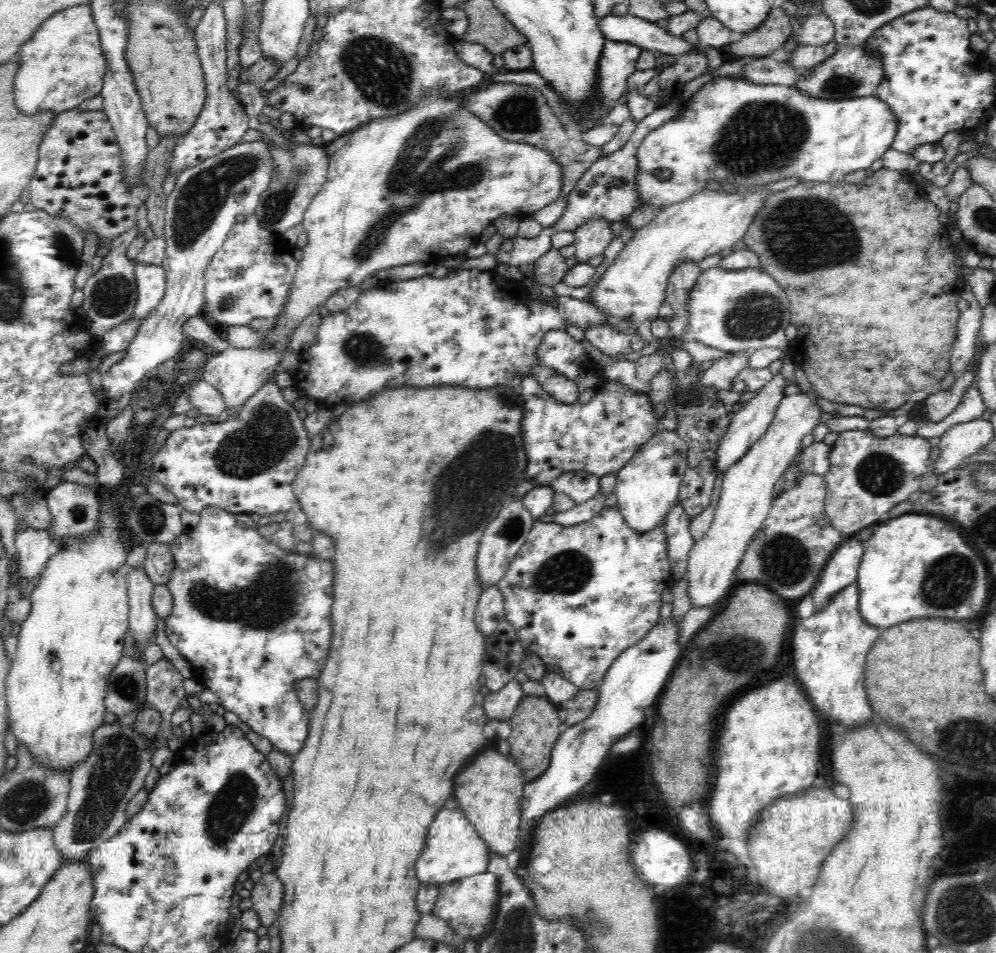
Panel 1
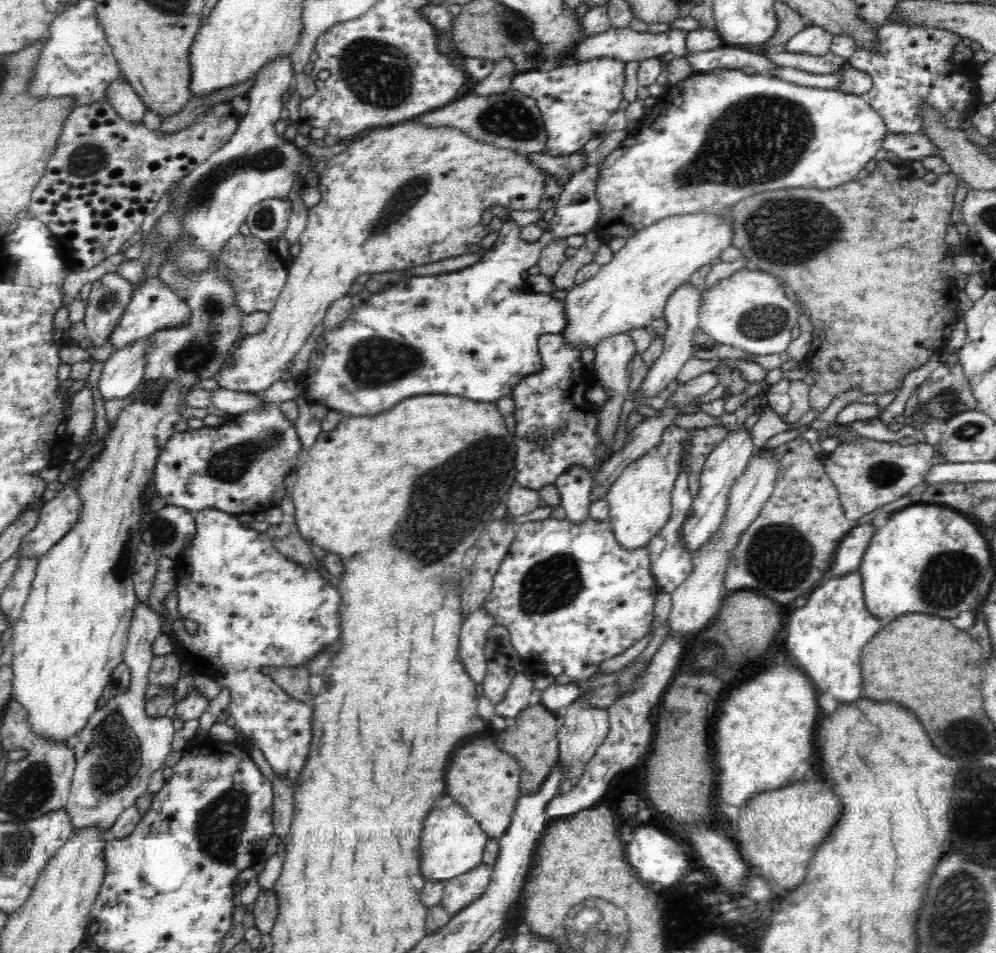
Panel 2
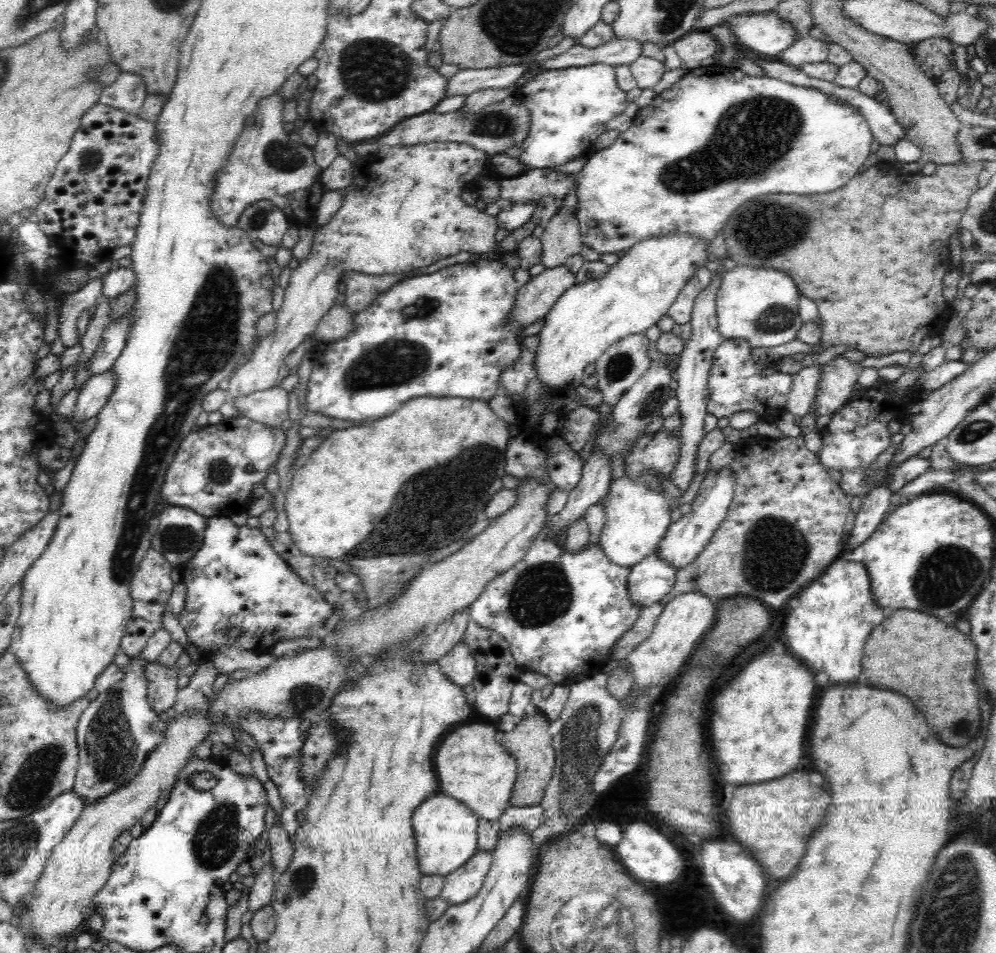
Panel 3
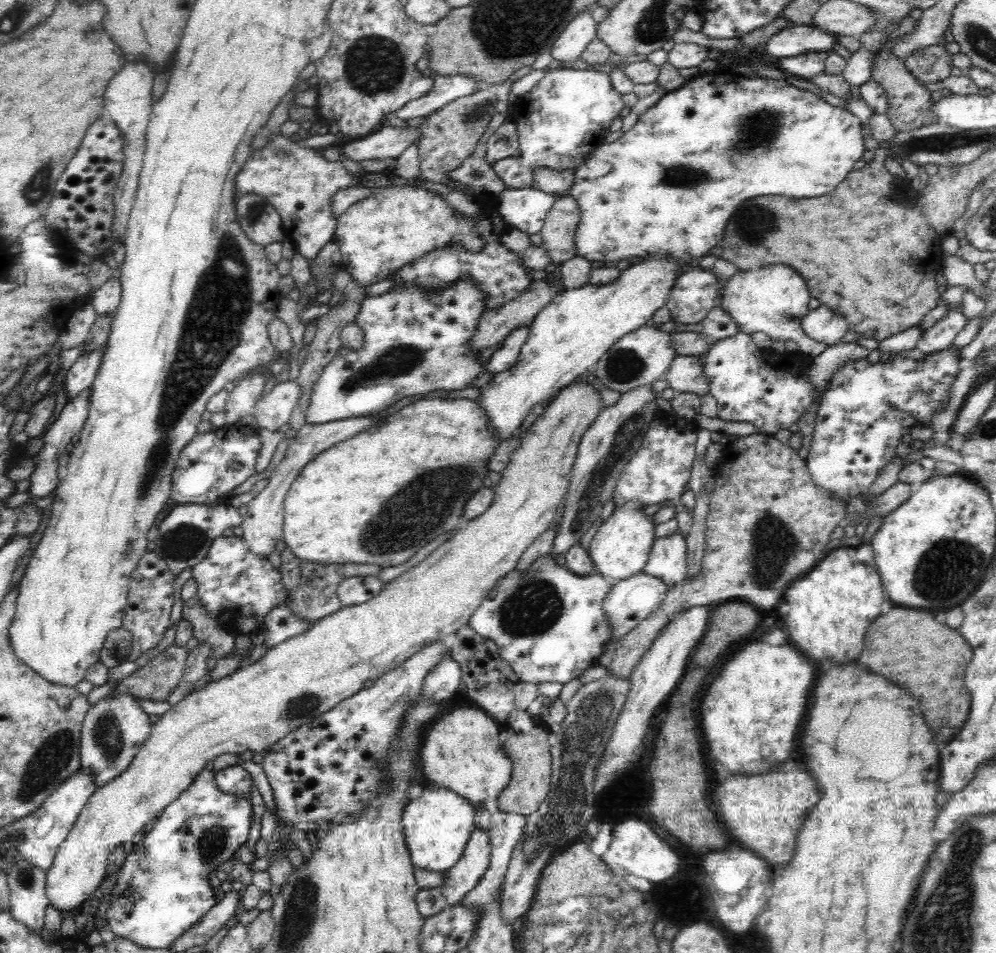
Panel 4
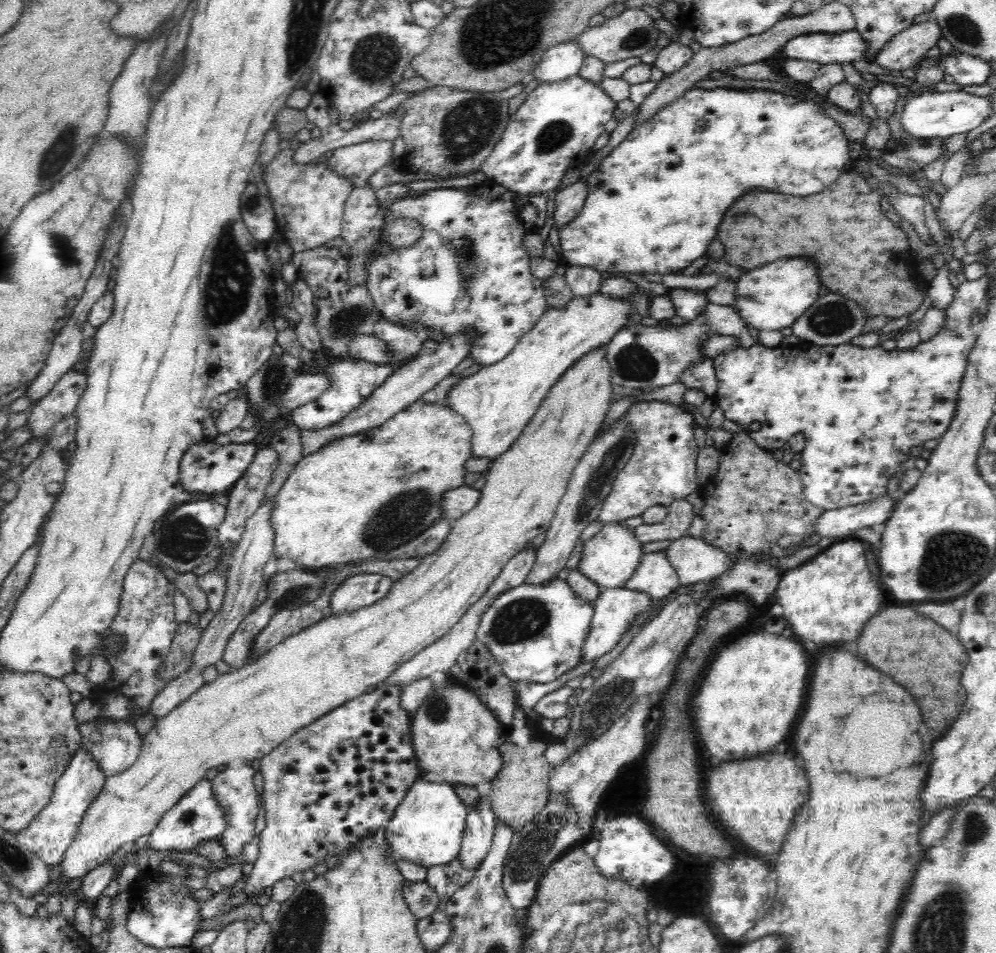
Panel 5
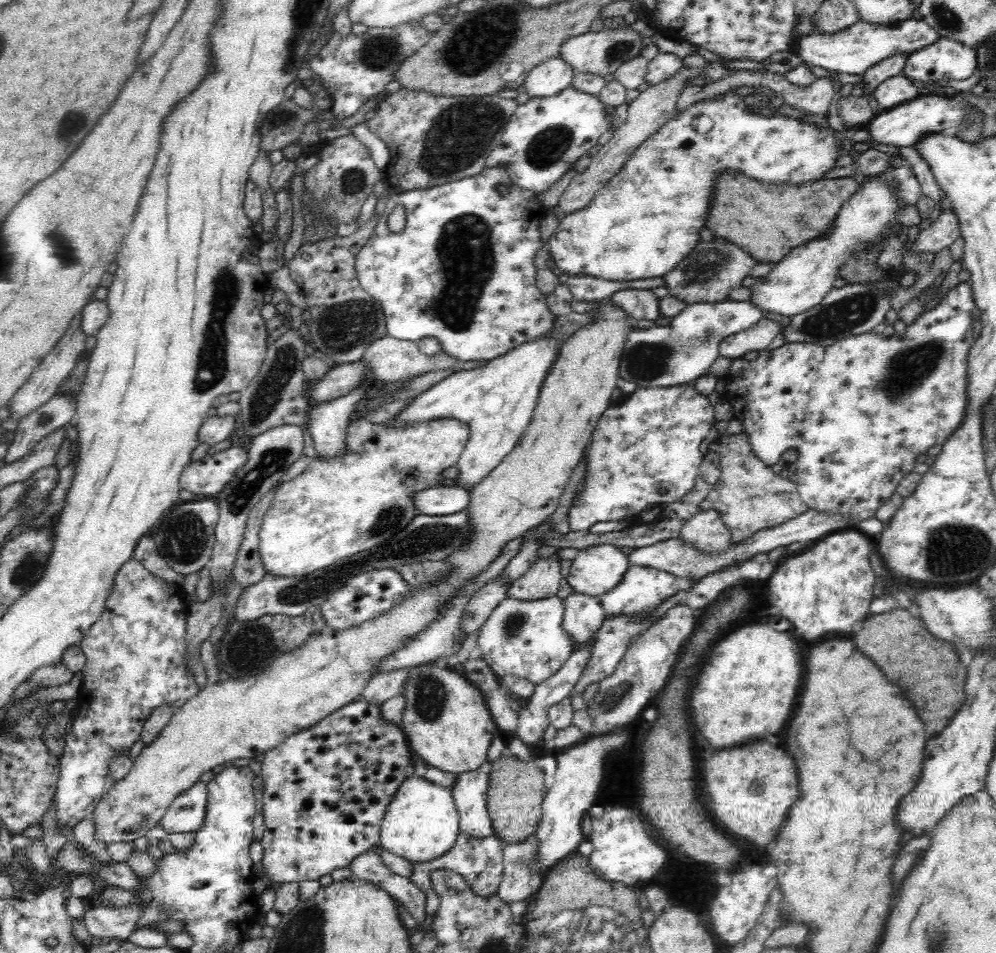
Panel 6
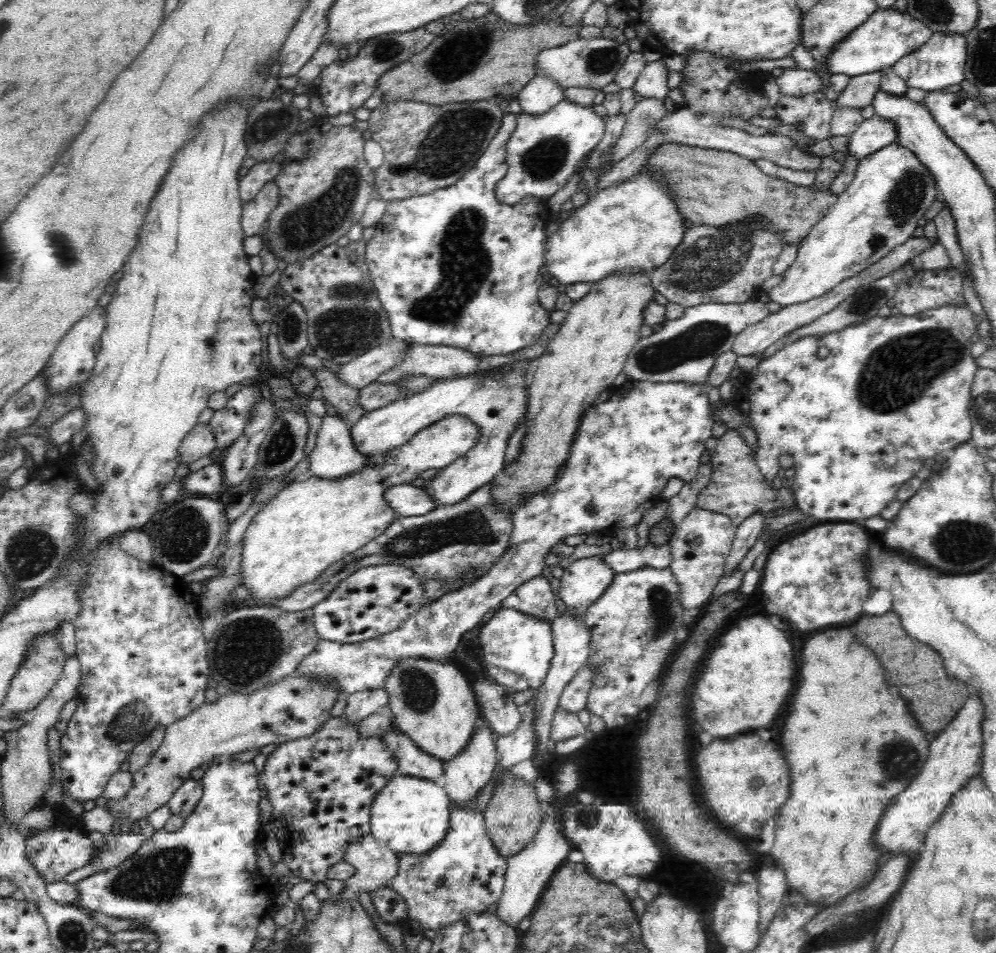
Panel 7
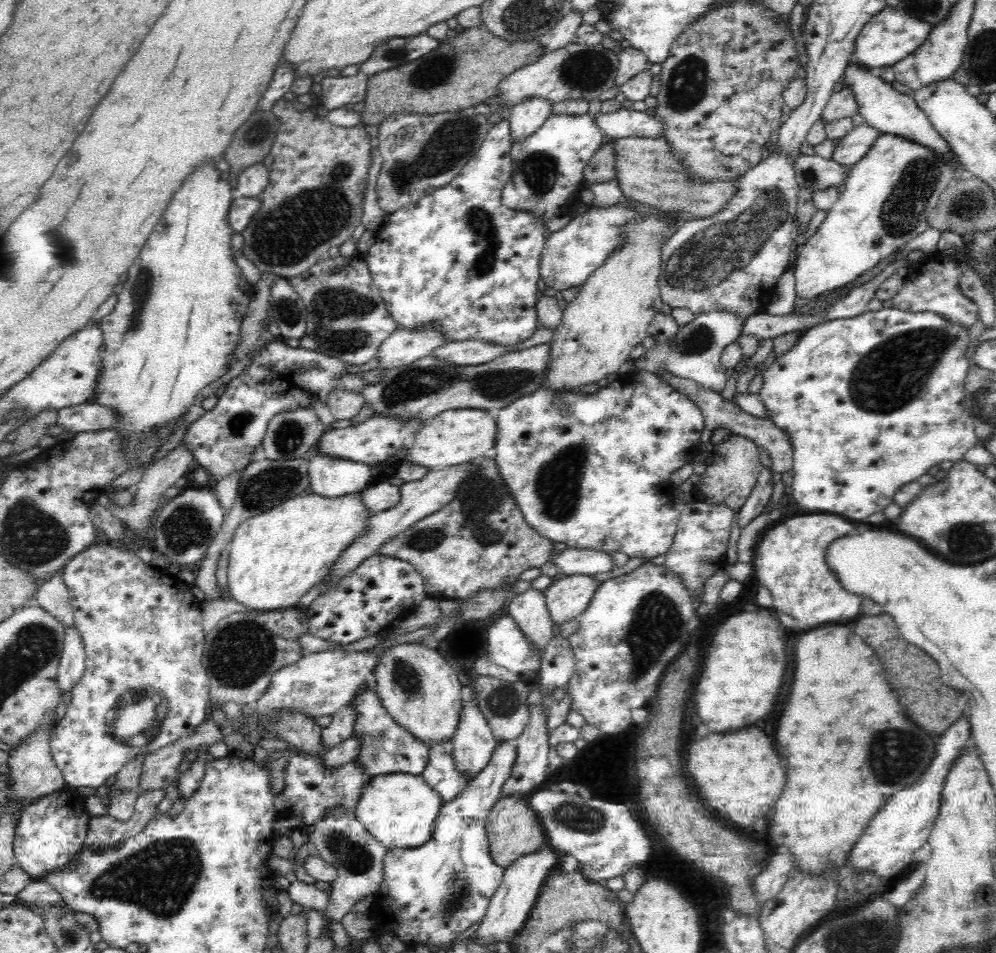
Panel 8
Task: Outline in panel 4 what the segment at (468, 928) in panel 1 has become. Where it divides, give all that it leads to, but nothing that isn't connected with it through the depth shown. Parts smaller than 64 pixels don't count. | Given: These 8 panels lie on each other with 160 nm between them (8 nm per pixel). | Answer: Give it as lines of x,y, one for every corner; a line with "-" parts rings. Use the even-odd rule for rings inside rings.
474,826
462,856
449,869
445,883
440,886
449,905
458,905
464,894
474,888
478,878
482,878
488,868
490,852
489,832

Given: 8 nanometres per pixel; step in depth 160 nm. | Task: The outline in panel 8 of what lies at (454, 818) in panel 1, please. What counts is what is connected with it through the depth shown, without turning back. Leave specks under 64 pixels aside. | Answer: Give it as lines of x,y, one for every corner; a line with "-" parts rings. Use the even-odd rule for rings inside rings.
402,772
380,774
371,777
370,782
362,788
354,815
382,846
387,849
408,849
422,846
430,838
434,820
442,805
440,795
420,775

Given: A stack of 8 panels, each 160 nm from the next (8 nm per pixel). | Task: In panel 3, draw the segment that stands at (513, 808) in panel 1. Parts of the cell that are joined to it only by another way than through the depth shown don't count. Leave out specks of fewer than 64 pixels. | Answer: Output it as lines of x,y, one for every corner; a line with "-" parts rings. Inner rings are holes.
476,720
456,726
436,748
434,766
436,778
444,795
459,799
480,819
496,823
509,807
508,798
516,776
516,759
496,742
497,728
493,722

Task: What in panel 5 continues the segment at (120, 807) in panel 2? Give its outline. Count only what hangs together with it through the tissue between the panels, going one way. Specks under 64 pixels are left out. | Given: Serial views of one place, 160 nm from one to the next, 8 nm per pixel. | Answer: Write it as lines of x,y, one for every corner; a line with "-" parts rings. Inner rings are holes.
102,719
80,723
77,727
81,734
81,746
97,760
107,777
125,772
136,762
142,740
134,725

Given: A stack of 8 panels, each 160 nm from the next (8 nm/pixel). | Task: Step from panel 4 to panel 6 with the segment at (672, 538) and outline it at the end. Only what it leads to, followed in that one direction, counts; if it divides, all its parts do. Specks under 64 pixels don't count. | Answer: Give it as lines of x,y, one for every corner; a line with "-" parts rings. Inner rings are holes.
630,565
622,580
610,592
601,594
600,605
604,611
603,621
617,616
651,617
651,612
665,603
680,590
680,581
670,573
650,567

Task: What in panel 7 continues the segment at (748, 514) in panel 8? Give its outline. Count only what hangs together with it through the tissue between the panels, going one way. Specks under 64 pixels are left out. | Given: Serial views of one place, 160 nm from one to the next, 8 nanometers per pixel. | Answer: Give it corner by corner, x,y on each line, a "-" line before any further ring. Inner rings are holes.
946,305
938,308
924,310
914,316
906,316
902,313
888,316
872,316
864,322
850,324
836,332
826,332
822,336
802,336
790,344
786,344
777,350
771,357
760,361
756,372
747,375
743,386
748,386
751,407
749,409
754,431
758,435
758,451
755,452
758,468
762,477
772,485
779,471
780,454
788,454
793,459
795,470
792,498
806,518
804,524
816,524
816,522
856,522
860,518
872,518
878,516
883,508
886,508
892,500
896,499
898,490
911,478
916,477
924,462
934,459
936,455
949,454
958,446
971,442
972,422
969,414
970,390
974,374
979,367
974,364
971,355
971,338
976,332
977,316
968,307
956,307
-
757,509
746,520
742,520
738,524
723,576
733,574
734,568
758,540
758,535
765,528
765,517
764,509

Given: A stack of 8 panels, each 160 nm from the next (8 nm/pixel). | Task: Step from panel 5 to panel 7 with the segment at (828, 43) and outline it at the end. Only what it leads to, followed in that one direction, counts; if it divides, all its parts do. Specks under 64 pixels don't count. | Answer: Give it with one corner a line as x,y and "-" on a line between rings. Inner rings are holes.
879,9
866,22
858,26
856,30
853,30
829,54
827,69
832,75
845,74
851,78
874,72
882,72
884,69
892,68
902,57
913,53
925,42
928,42
932,33
930,27
927,27
906,13
904,13
902,26
900,28
892,28
892,26
886,24
886,9

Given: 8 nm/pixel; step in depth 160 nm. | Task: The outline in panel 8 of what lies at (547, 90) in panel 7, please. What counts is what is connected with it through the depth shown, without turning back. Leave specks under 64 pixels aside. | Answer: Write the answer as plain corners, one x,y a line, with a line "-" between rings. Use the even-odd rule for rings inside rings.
542,99
519,102
509,114
510,143
516,144
534,134
551,115
552,104

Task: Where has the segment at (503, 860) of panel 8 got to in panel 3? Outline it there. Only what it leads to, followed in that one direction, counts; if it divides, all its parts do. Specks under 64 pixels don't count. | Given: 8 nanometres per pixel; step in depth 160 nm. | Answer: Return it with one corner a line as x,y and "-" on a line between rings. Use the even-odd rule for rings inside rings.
541,711
534,712
534,716
520,721
510,732
505,732
502,746
516,759
517,776
508,798
512,807
538,806
541,804
546,787
551,781
555,769
555,752
553,739
548,733
551,722

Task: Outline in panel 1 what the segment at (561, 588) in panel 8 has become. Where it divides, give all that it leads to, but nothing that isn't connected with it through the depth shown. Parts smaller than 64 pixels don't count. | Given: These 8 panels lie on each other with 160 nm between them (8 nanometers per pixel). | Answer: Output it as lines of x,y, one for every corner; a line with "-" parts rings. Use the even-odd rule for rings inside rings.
662,430
639,448
637,454
616,474
617,507
632,531
640,534
654,530
664,522
672,504
678,500
686,472
687,445
674,432

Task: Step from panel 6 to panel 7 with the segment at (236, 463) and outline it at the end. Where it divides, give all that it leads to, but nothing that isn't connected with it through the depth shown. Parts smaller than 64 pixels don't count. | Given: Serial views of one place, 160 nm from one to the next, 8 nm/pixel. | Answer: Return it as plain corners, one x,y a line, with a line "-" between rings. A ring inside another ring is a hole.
210,464
183,480
184,495
191,497
216,497
224,490
221,464

